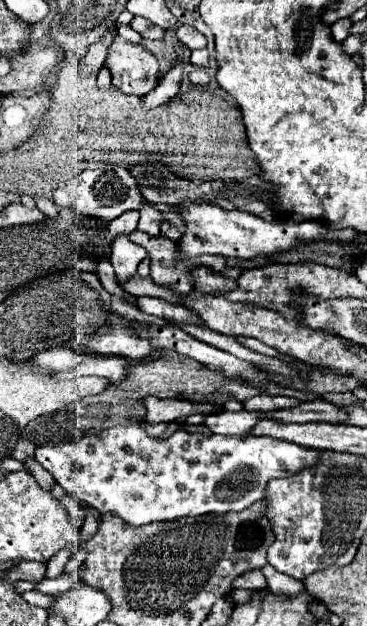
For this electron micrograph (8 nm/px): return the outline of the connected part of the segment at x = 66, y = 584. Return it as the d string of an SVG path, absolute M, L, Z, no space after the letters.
M76 569L72 573L62 573L56 579L42 579L38 583L38 591L50 593L50 595L58 595L58 593L64 593L64 591L72 589L76 581L80 581L80 569Z

